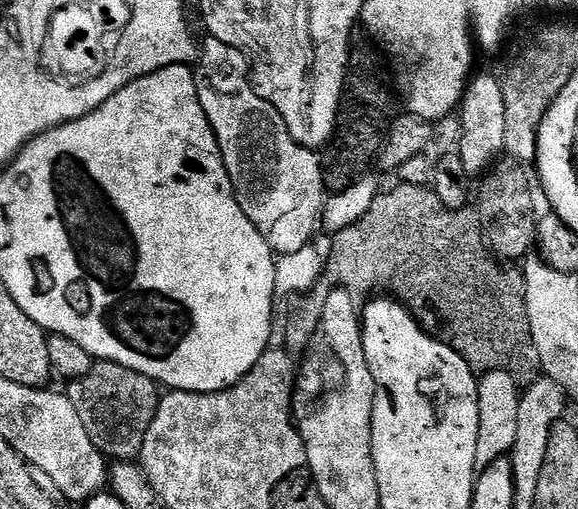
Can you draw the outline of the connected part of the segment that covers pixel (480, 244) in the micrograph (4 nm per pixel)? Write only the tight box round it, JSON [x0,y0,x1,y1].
[323,183,542,387]

